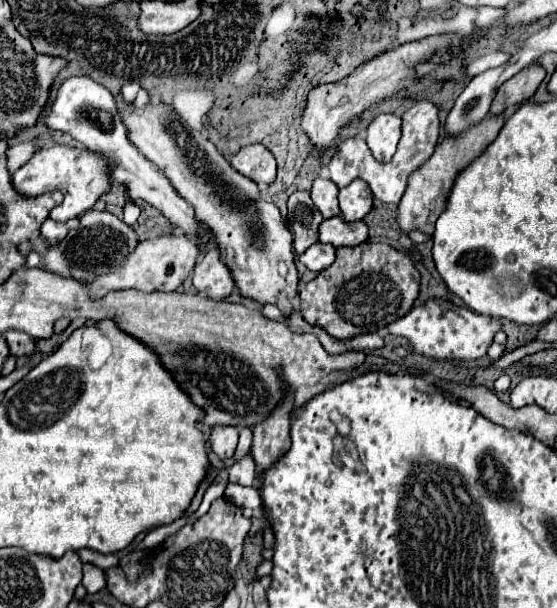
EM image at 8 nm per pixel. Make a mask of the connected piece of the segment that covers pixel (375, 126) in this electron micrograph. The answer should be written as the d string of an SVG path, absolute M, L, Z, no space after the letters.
M379 114L367 126L367 146L377 162L389 162L401 138L401 118L395 114Z

